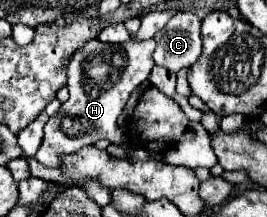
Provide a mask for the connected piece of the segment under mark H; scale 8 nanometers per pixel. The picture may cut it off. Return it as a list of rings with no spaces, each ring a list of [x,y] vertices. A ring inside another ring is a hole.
[[[92,40],[84,46],[84,50],[78,50],[68,66],[70,98],[60,106],[58,114],[46,122],[36,160],[44,166],[58,168],[62,154],[74,154],[88,144],[96,144],[98,140],[122,144],[124,132],[118,128],[116,120],[122,114],[130,92],[148,80],[148,74],[154,68],[154,48],[154,40],[128,40],[124,44],[102,44],[100,40]]]

